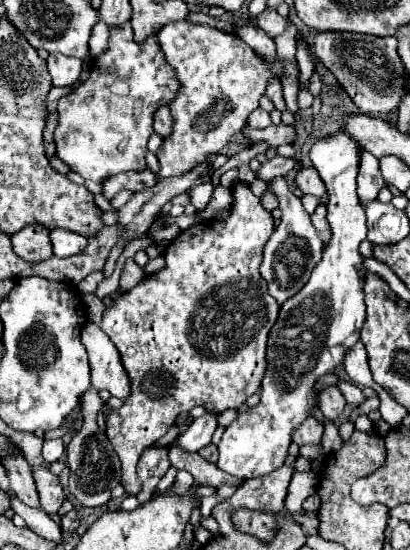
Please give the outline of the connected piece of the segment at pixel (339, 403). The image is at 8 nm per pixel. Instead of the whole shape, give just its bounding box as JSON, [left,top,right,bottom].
[319,387,345,421]

